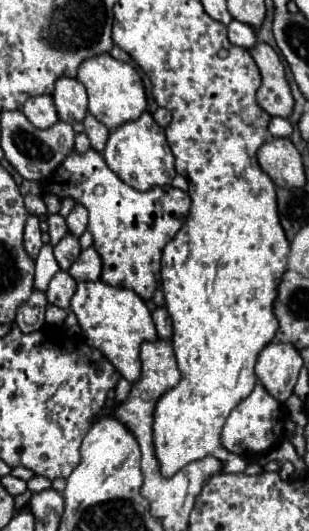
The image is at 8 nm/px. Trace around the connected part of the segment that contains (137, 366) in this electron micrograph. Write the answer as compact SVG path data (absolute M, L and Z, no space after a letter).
M79 282L77 292L71 300L71 312L75 312L87 344L99 348L109 362L121 372L125 380L135 384L141 374L141 360L139 360L139 346L143 342L157 340L155 324L151 312L142 298L133 290L127 288L113 288L105 282Z

